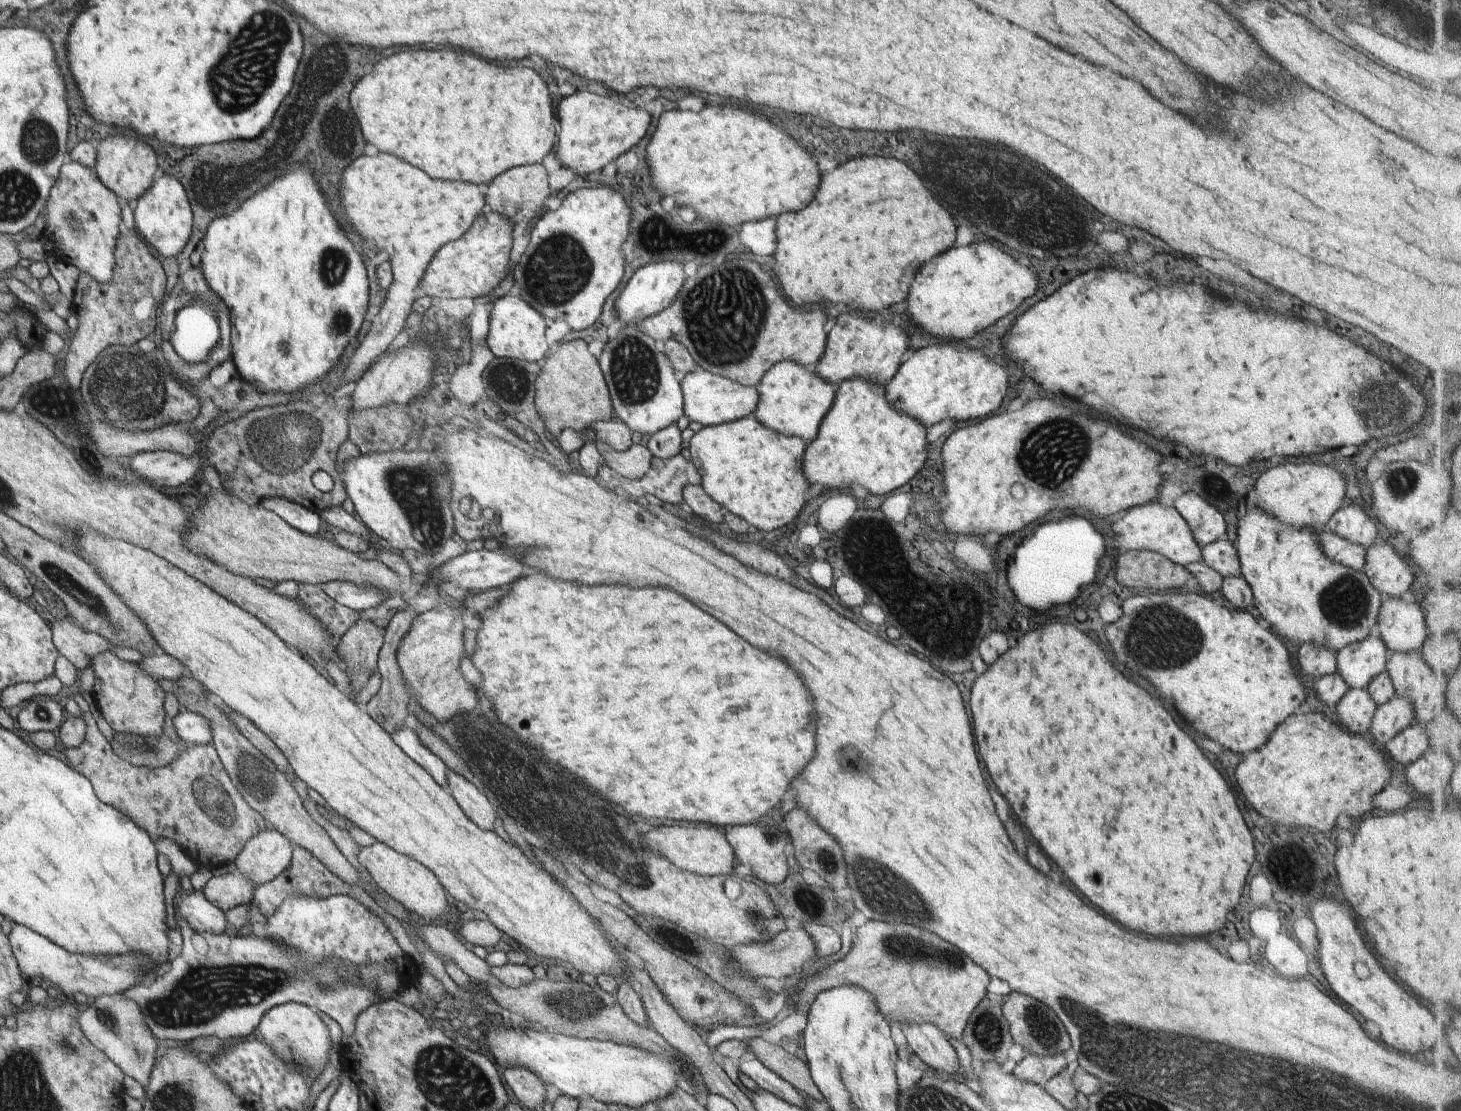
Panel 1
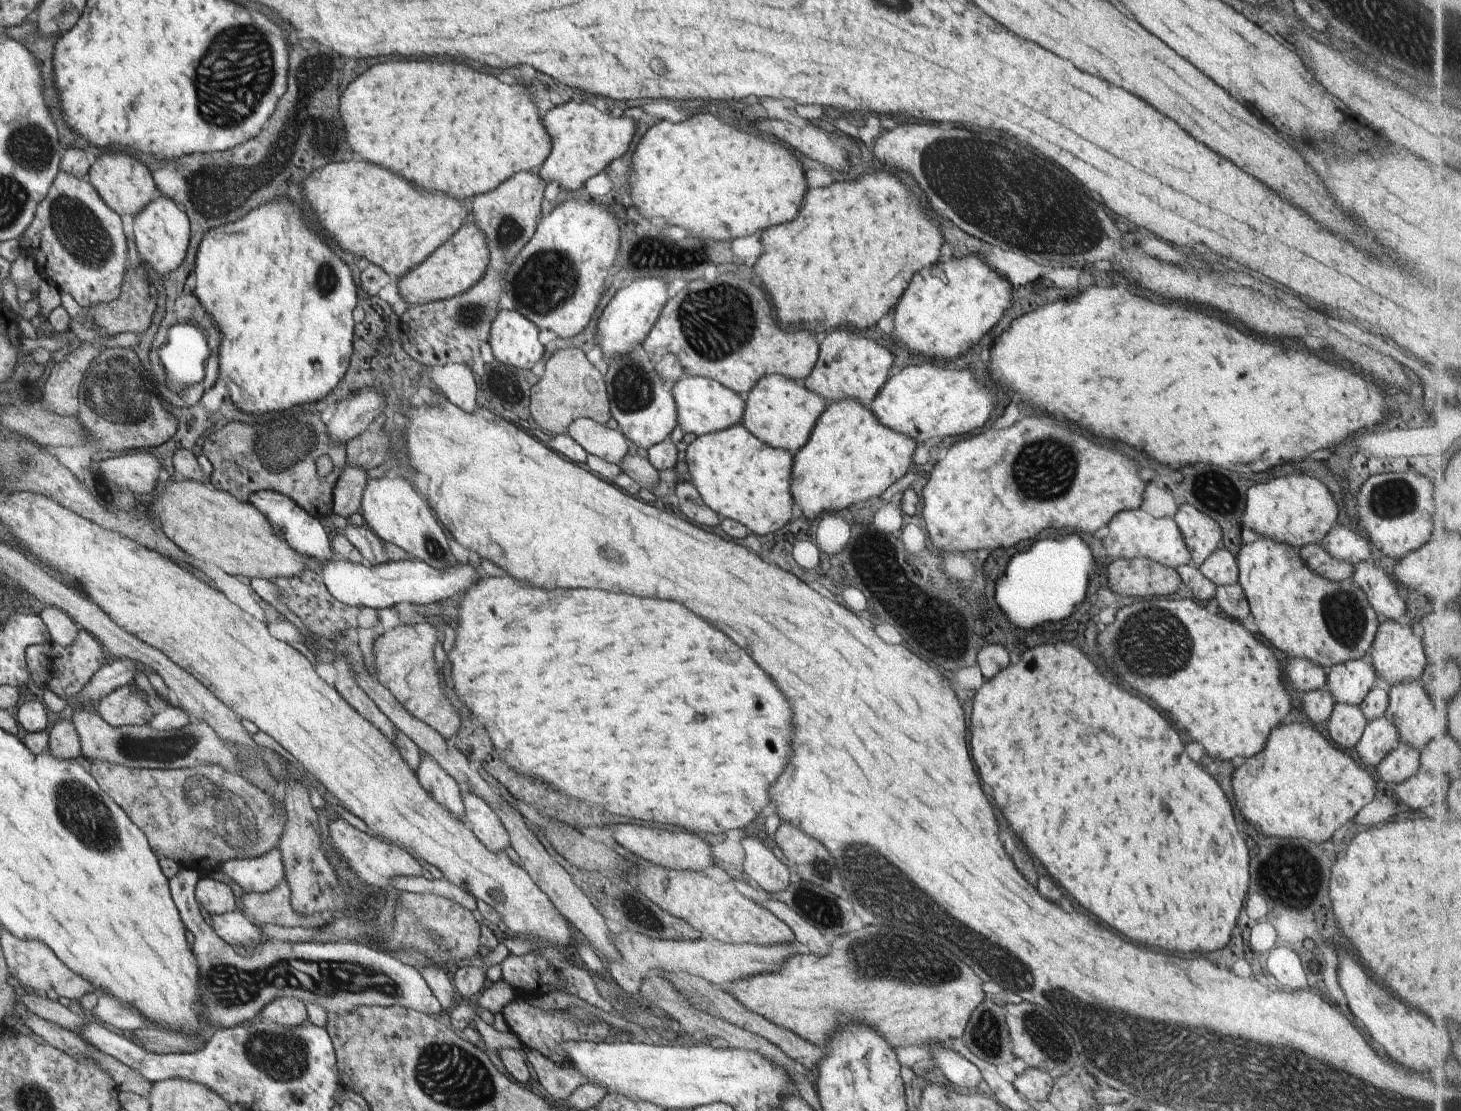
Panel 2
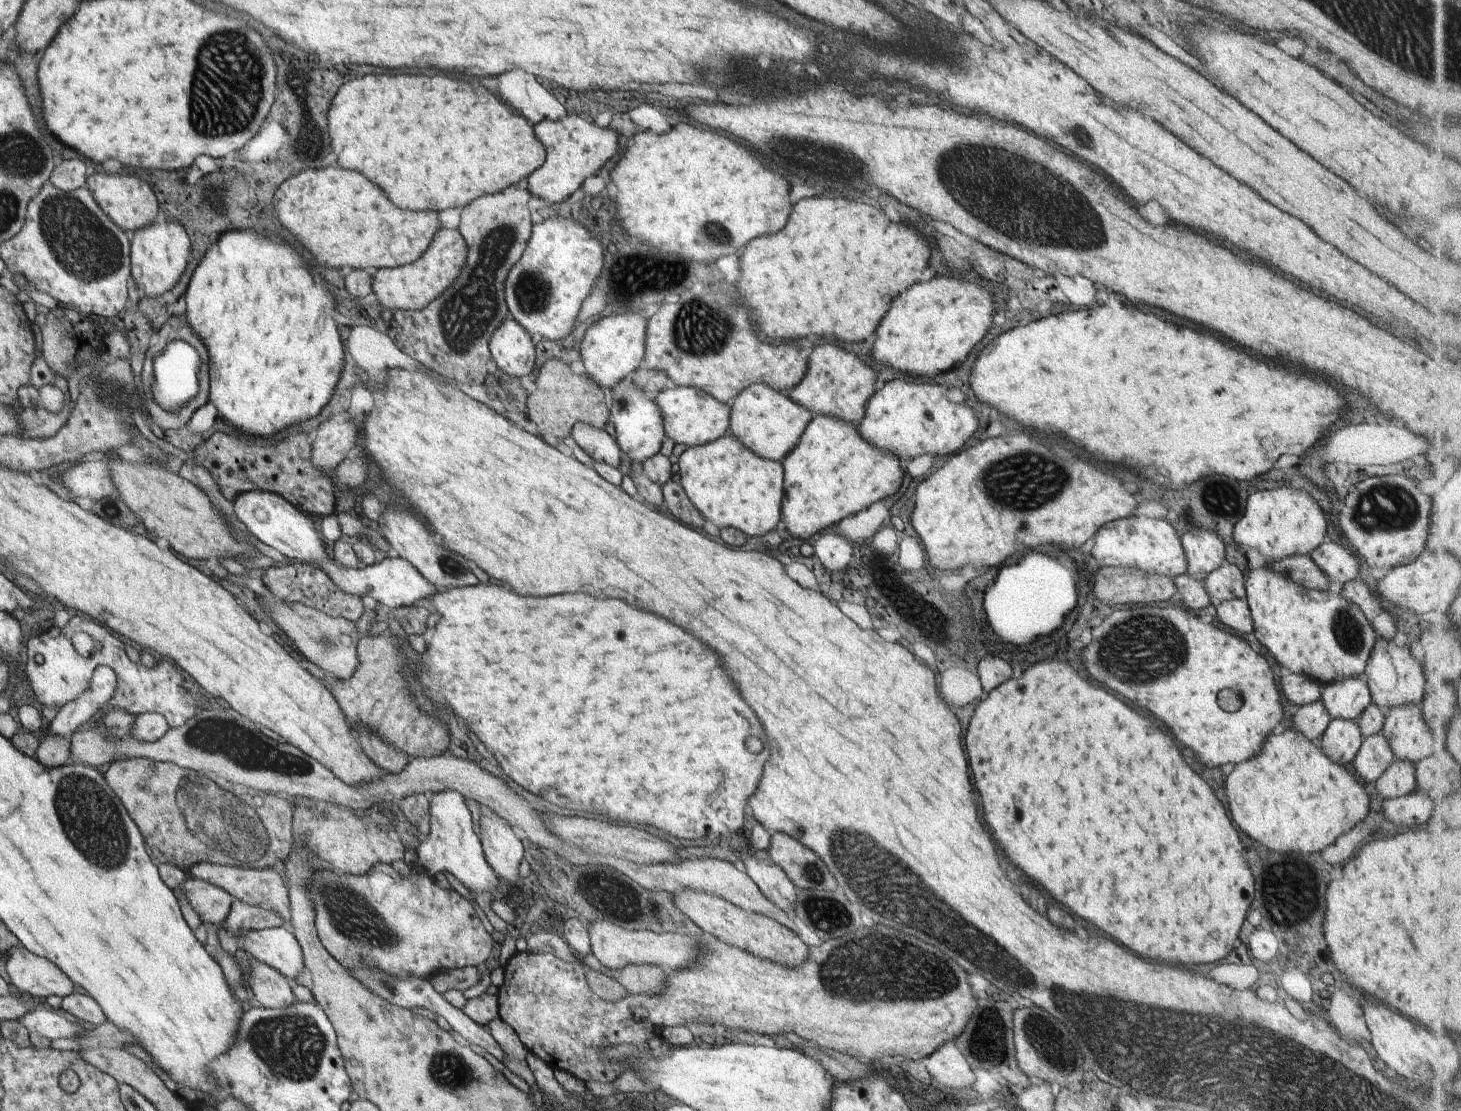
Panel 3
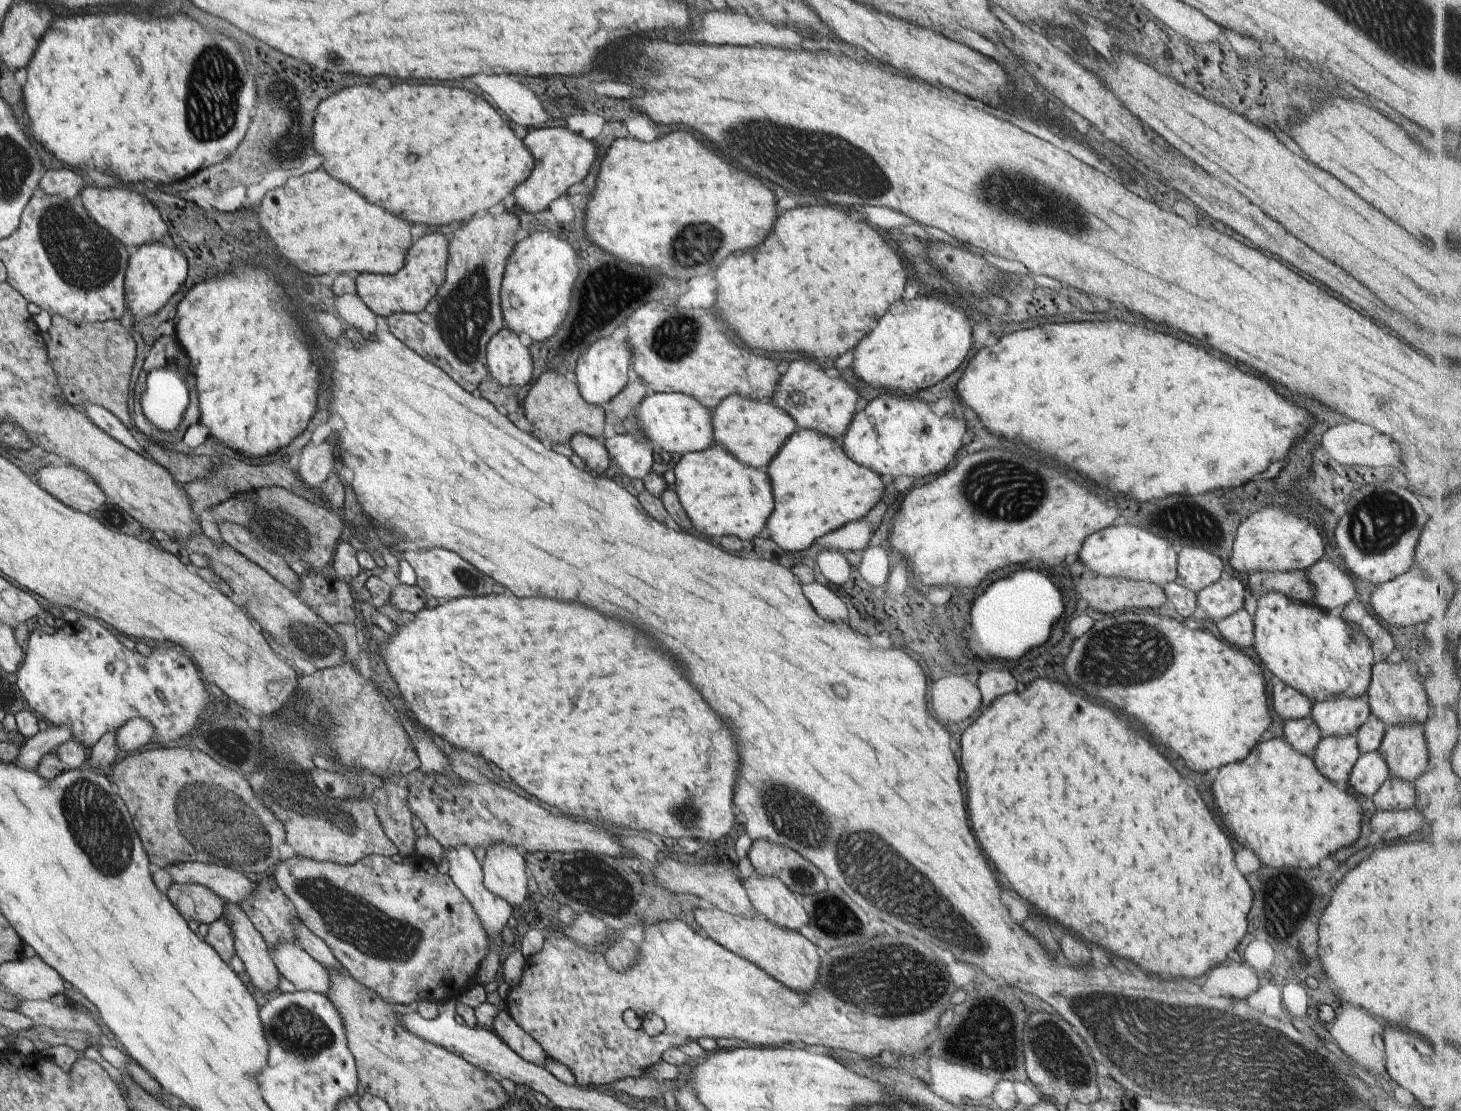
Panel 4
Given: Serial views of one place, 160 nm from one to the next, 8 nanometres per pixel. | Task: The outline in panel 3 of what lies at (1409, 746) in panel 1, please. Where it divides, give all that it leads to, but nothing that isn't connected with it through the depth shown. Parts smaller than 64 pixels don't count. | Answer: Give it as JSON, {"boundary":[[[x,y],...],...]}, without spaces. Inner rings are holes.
{"boundary":[[[1394,758],[1386,772],[1376,780],[1378,794],[1386,800],[1414,792],[1417,789],[1415,772],[1414,763]]]}

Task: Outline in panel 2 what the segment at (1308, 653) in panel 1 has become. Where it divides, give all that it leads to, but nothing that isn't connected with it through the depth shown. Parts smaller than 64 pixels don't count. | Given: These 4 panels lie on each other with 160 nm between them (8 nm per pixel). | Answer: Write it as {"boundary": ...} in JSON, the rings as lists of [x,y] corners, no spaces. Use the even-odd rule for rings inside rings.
{"boundary":[[[1292,656],[1286,666],[1286,678],[1292,690],[1304,694],[1322,688],[1326,684],[1328,672],[1320,664],[1314,664],[1312,660]]]}

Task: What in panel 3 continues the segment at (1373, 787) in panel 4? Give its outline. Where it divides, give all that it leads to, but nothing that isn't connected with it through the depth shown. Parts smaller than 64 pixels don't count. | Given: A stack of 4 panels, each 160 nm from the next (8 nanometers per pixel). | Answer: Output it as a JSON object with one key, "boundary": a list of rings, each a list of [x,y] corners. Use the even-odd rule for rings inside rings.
{"boundary":[[[1382,732],[1363,738],[1362,745],[1353,759],[1352,766],[1359,778],[1374,782],[1386,772],[1395,755]]]}

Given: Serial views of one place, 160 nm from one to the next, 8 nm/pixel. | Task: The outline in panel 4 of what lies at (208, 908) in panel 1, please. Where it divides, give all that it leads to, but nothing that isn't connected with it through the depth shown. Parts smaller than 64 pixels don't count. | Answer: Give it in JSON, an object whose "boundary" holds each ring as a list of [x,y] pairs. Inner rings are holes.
{"boundary":[[[280,942],[270,950],[280,975],[292,982],[297,991],[314,991],[328,994],[331,989],[331,975],[323,963],[312,958],[298,944]]]}

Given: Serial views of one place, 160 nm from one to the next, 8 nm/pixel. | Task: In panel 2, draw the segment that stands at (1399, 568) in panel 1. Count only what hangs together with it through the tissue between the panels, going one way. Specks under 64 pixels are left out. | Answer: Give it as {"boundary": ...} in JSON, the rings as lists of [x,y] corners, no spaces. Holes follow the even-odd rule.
{"boundary":[[[1374,561],[1358,562],[1354,566],[1352,580],[1362,590],[1374,608],[1376,614],[1390,618],[1390,620],[1403,621],[1407,616],[1406,600],[1400,596],[1400,585],[1392,580],[1382,569],[1383,565]]]}

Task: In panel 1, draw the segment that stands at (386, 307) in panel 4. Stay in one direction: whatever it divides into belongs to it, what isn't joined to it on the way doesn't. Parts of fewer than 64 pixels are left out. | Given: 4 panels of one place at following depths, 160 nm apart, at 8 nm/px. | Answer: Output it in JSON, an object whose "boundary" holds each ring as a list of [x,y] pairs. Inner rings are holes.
{"boundary":[[[485,212],[475,218],[471,228],[463,234],[462,237],[455,241],[444,245],[438,253],[435,254],[434,260],[428,265],[427,272],[424,274],[423,280],[419,284],[419,292],[421,295],[430,296],[430,298],[489,298],[490,292],[498,286],[499,282],[504,279],[506,274],[506,266],[509,260],[509,254],[512,247],[516,243],[512,242],[512,228],[514,222],[507,219],[501,214],[495,212]]]}

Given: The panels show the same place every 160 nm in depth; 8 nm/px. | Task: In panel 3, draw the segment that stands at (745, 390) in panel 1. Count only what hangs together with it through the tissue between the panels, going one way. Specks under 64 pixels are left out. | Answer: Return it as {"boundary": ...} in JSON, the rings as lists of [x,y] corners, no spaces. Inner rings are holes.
{"boundary":[[[694,386],[668,388],[664,392],[660,391],[654,402],[656,406],[660,406],[666,437],[668,436],[675,444],[684,444],[687,447],[702,446],[729,433],[730,412],[732,412],[730,404],[720,402],[718,398],[703,392],[700,388]]]}

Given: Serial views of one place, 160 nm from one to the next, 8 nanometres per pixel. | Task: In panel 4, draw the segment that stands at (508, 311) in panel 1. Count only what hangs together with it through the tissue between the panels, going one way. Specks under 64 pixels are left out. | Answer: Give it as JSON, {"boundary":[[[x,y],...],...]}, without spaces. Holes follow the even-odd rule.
{"boundary":[[[508,326],[491,338],[487,352],[492,378],[506,388],[526,386],[532,378],[532,358]]]}

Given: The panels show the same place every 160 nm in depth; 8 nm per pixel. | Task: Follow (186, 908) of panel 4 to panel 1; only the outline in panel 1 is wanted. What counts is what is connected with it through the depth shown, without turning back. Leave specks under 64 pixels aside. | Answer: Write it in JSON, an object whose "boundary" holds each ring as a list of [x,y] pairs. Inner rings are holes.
{"boundary":[[[238,871],[211,877],[202,888],[208,902],[214,903],[223,911],[238,904],[251,903],[255,884]]]}

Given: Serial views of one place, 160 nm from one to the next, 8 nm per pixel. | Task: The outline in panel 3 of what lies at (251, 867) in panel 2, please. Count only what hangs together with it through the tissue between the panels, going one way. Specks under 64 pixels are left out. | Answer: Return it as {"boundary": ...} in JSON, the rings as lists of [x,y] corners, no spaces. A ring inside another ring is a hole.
{"boundary":[[[204,862],[192,866],[186,872],[192,874],[193,878],[203,879],[204,882],[215,883],[222,890],[226,890],[233,900],[238,900],[251,906],[260,906],[267,910],[276,910],[285,919],[285,927],[291,930],[291,900],[290,888],[286,888],[282,876],[276,872],[276,868],[252,869],[245,867],[232,867],[229,865],[218,865],[216,863]]]}

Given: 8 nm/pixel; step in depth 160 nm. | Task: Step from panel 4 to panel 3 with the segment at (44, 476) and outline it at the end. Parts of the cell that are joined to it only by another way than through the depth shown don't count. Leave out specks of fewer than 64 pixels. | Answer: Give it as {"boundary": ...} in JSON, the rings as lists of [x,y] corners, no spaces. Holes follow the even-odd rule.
{"boundary":[[[109,460],[82,462],[62,472],[62,484],[74,498],[106,501],[106,496],[117,494],[113,467]]]}

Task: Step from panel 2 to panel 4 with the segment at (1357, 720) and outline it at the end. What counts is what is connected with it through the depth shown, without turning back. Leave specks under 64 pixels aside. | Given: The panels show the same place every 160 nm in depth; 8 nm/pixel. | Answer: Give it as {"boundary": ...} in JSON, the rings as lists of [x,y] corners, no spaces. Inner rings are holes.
{"boundary":[[[1356,733],[1321,739],[1312,756],[1317,769],[1341,788],[1348,783],[1354,763],[1360,756]]]}

